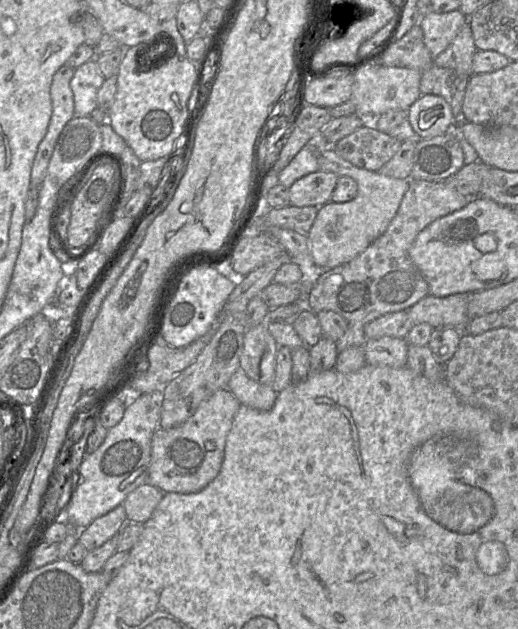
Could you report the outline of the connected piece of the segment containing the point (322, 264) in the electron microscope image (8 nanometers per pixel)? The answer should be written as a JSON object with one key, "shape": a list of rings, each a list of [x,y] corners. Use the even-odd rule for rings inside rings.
{"shape":[[[333,145],[318,146],[318,164],[320,171],[352,178],[357,183],[358,193],[348,202],[329,201],[318,209],[307,233],[309,252],[304,258],[304,277],[300,282],[304,285],[304,298],[324,272],[352,260],[386,231],[409,187],[409,180],[391,178],[354,166],[343,159]]]}

